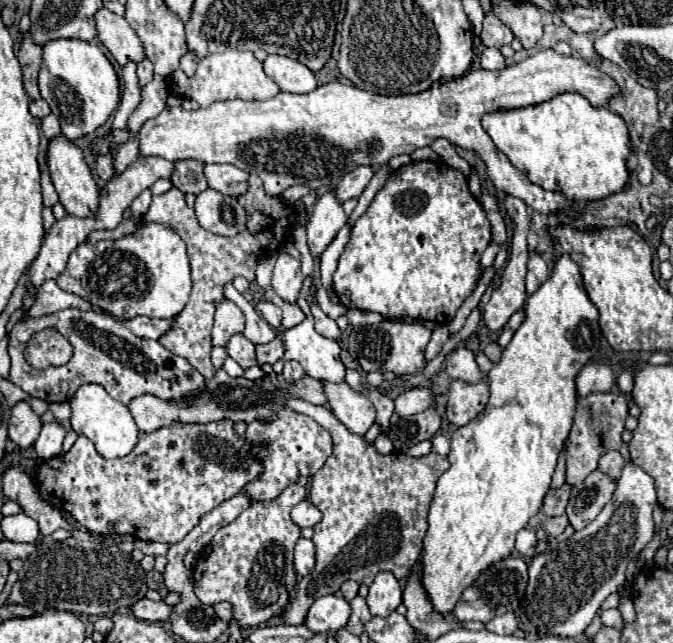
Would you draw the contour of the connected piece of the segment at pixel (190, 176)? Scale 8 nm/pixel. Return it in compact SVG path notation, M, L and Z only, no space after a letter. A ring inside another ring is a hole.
M200 160L174 162L174 170L172 170L170 180L184 194L192 192L194 196L198 196L200 192L204 192L208 188L206 176L204 176L204 164Z

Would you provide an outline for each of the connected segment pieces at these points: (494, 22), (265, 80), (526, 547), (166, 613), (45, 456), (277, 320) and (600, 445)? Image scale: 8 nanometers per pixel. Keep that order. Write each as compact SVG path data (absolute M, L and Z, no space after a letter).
M490 8L484 16L484 24L482 24L482 32L478 34L482 44L488 48L502 48L504 42L512 42L514 34L512 30L494 14L494 8Z
M226 50L220 54L206 56L194 74L194 78L186 78L182 74L172 74L170 80L170 92L182 94L184 98L196 100L202 108L210 106L216 100L230 100L230 98L242 98L242 100L268 100L280 92L278 84L270 80L264 70L262 62L256 60L256 56L250 50Z
M522 528L516 534L516 552L524 554L524 556L534 556L534 544L536 544L536 534L534 528Z
M142 598L142 600L138 600L132 606L134 616L140 618L140 620L148 620L148 622L164 622L164 620L170 620L172 610L174 610L174 606L166 604L164 600L152 602L148 598Z
M58 422L44 424L42 430L40 430L38 440L34 442L34 450L36 450L38 458L40 460L50 460L50 458L60 456L64 436L66 436L66 432L64 432L64 428Z
M260 300L258 302L258 310L262 312L262 316L268 320L268 324L276 330L282 330L282 310L278 306L274 306L272 302Z
M592 392L578 398L574 426L566 446L566 484L582 484L584 478L598 468L600 458L610 450L620 450L624 420L628 418L628 400L624 392Z

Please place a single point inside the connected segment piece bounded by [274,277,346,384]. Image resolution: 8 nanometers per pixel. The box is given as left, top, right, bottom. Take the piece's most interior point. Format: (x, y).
(319, 356)

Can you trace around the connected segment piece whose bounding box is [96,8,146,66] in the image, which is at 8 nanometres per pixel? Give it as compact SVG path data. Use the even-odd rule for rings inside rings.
M102 8L96 12L96 28L98 40L108 48L120 66L126 66L128 62L138 64L146 58L142 40L136 36L136 32L132 32L122 16L116 16L108 8Z

